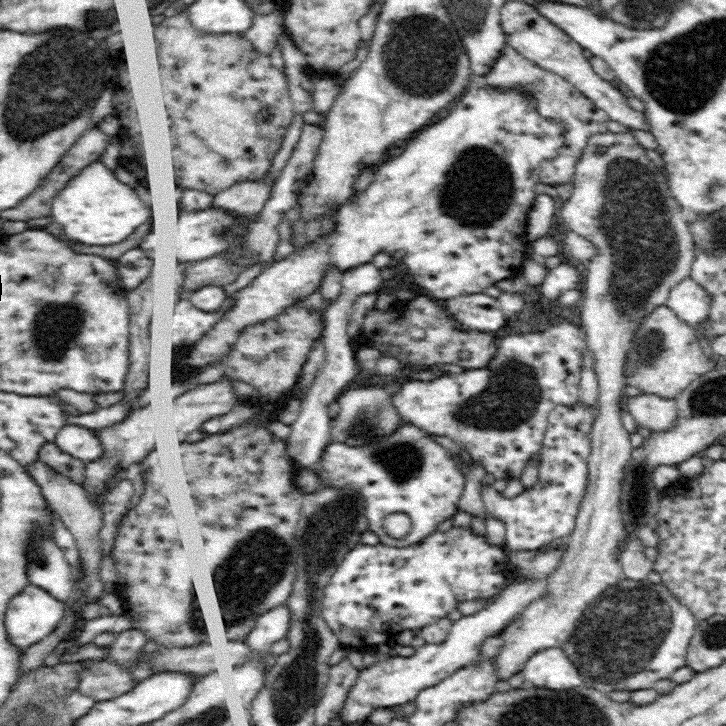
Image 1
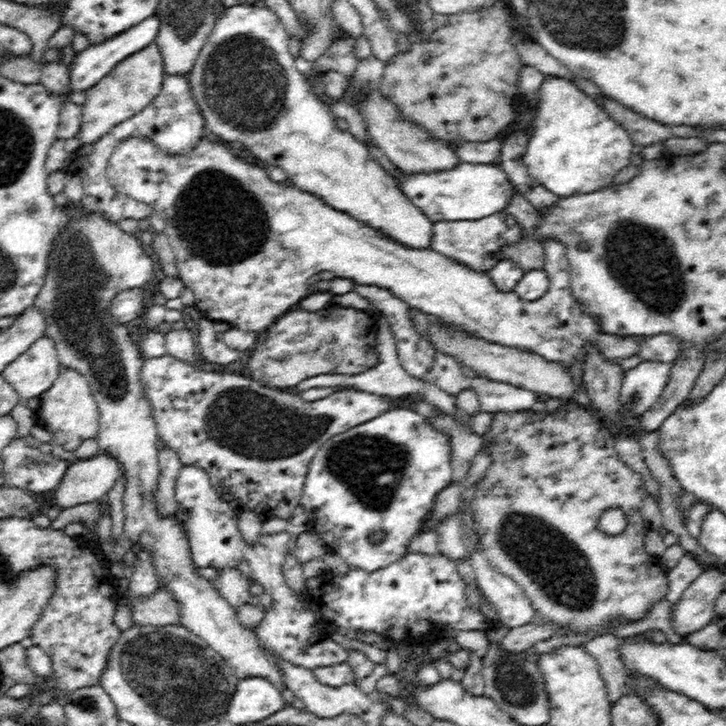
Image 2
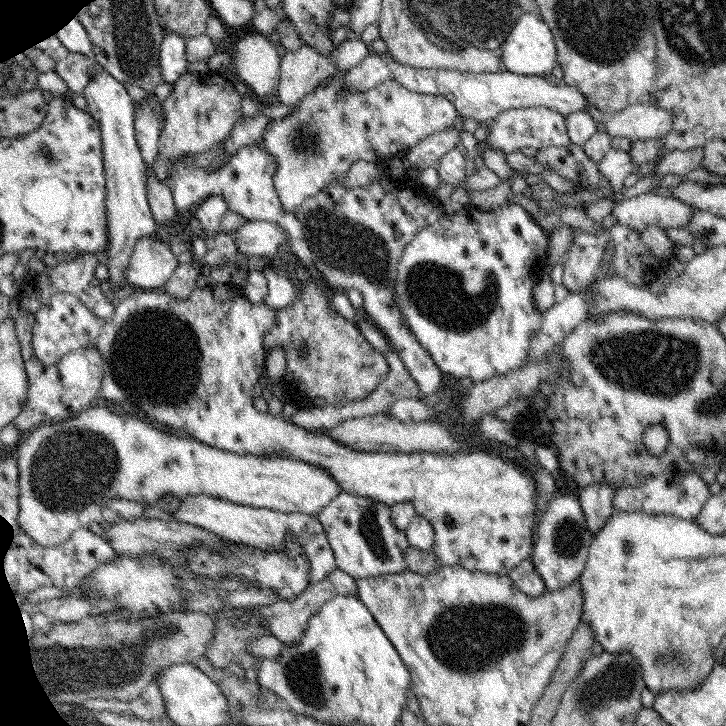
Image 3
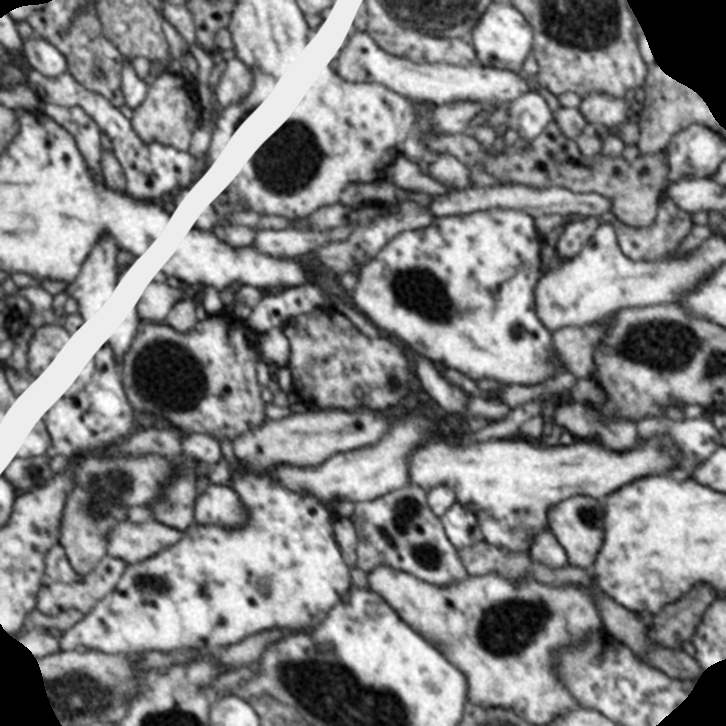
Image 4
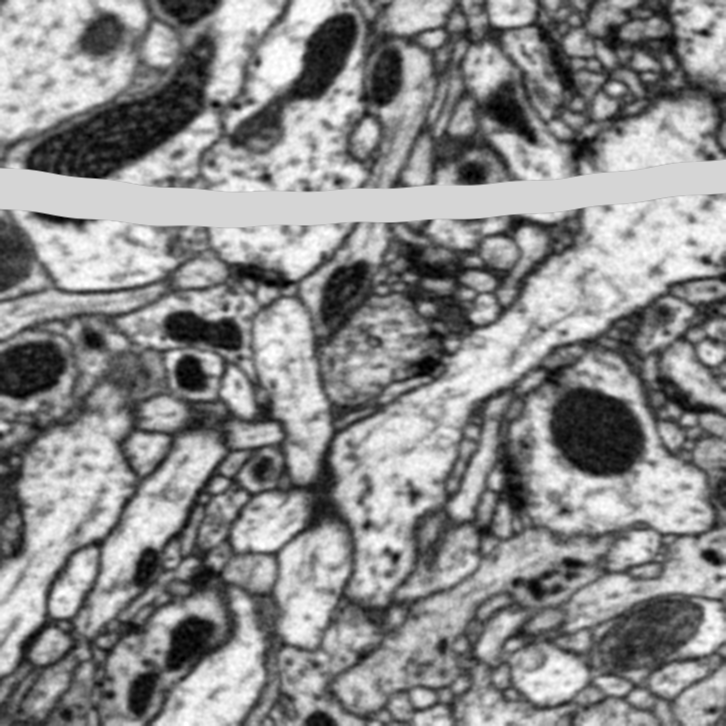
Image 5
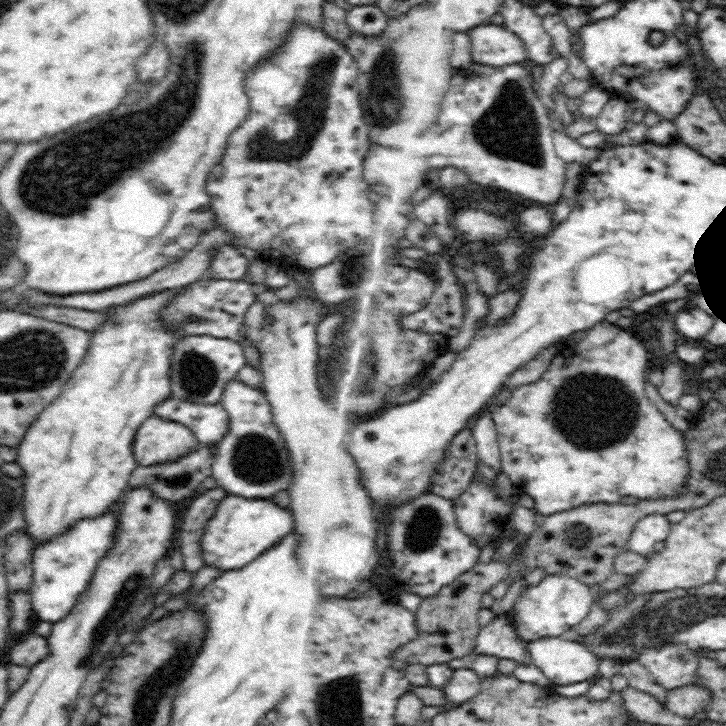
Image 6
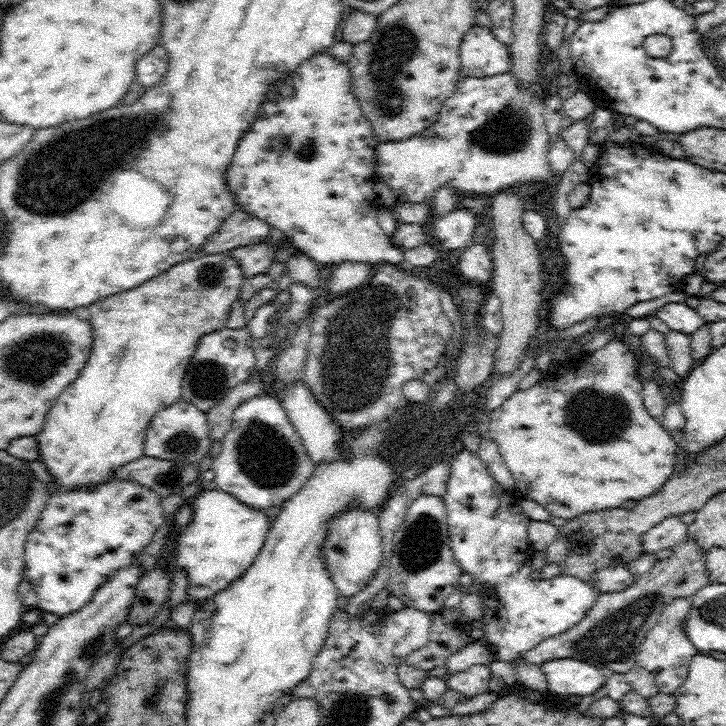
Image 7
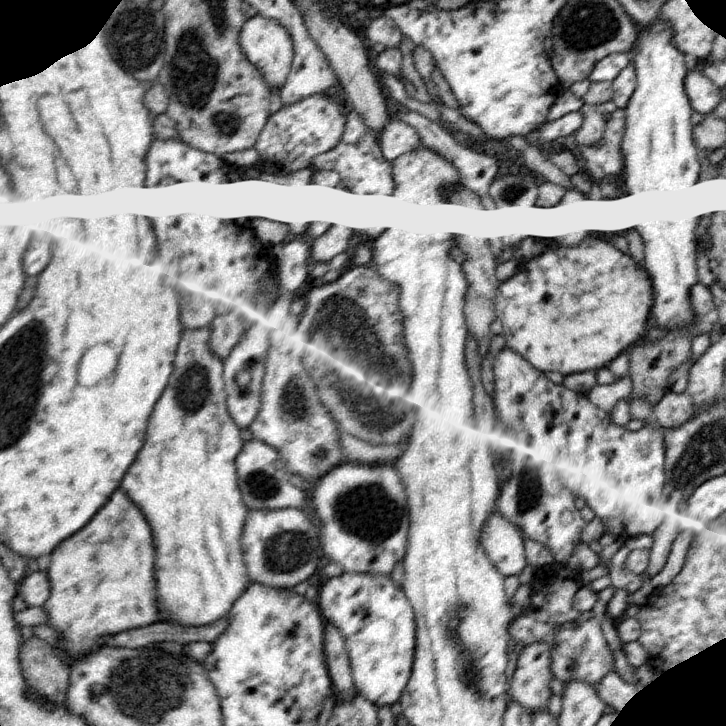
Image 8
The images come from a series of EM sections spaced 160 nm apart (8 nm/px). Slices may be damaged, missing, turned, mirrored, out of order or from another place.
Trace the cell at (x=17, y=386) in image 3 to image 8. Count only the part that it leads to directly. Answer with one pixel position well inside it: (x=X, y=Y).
(x=268, y=46)

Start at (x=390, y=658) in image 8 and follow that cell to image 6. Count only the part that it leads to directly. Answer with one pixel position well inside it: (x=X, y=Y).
(x=241, y=531)

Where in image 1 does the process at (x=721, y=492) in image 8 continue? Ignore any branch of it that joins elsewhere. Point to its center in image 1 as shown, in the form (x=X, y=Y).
(x=551, y=669)

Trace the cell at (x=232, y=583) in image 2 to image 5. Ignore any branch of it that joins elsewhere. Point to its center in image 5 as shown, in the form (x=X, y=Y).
(x=590, y=461)

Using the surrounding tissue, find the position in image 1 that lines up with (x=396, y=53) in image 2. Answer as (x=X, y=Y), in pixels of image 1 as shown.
(x=262, y=66)

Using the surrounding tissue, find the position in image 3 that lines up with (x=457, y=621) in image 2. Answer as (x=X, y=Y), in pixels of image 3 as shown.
(x=615, y=243)

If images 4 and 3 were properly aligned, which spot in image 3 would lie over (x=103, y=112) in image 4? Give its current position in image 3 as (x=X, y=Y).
(x=137, y=97)

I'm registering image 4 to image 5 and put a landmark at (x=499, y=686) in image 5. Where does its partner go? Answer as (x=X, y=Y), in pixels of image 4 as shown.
(x=527, y=69)

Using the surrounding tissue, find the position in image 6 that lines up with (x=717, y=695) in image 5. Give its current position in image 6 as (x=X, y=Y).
(x=713, y=690)

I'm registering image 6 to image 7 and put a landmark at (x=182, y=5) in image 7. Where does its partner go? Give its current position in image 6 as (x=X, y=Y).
(x=181, y=10)

